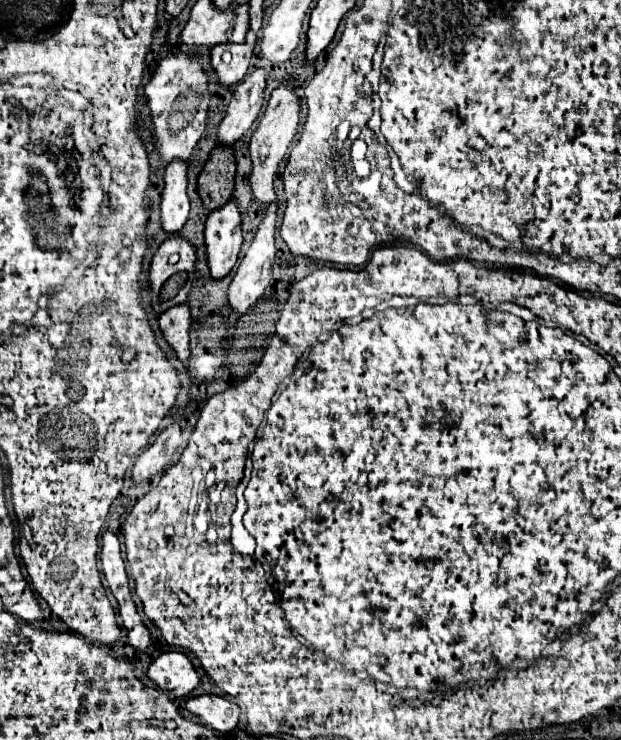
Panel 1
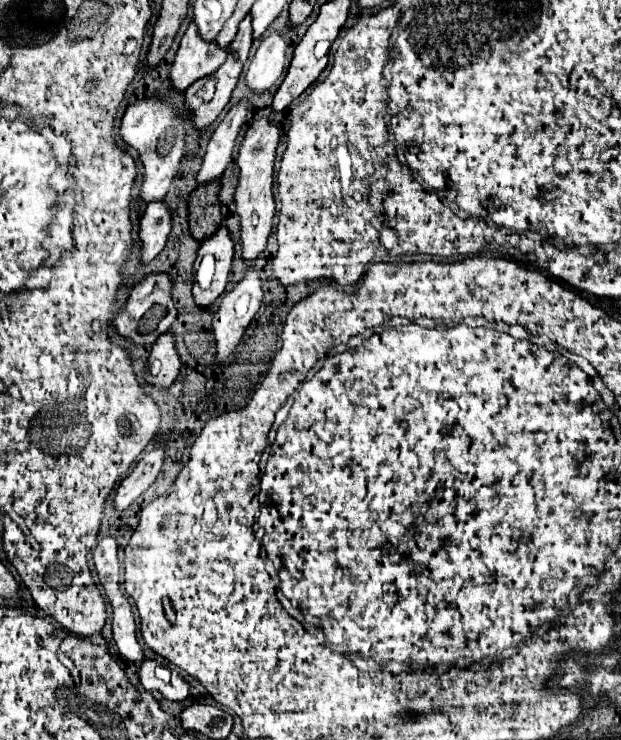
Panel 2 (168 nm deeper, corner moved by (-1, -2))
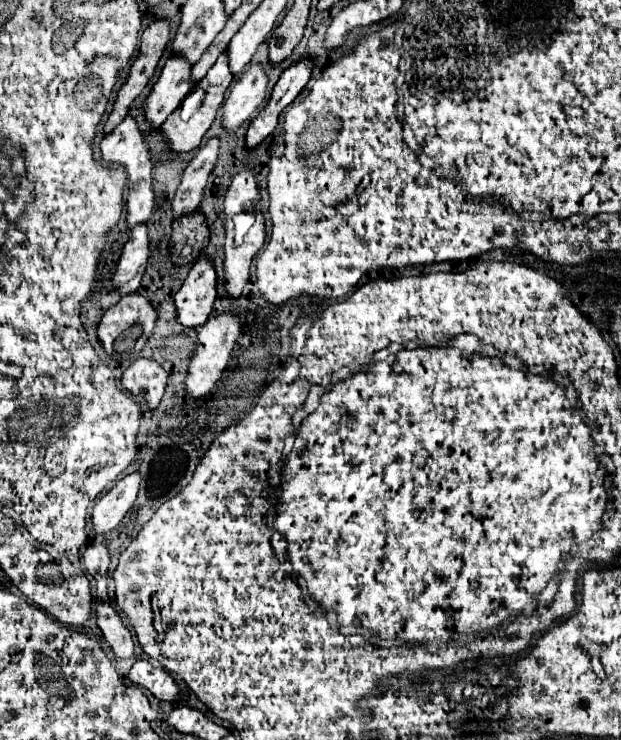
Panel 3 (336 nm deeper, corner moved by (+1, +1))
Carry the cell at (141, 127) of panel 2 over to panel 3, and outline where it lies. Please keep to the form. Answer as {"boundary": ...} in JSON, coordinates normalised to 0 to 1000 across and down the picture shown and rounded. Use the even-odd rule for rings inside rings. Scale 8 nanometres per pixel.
{"boundary":[[[203,155],[200,164],[180,180],[167,182],[161,201],[164,201],[164,215],[171,215],[177,220],[193,220],[206,234],[206,247],[209,247],[206,274],[203,274],[206,307],[216,307],[222,301],[235,301],[245,291],[245,282],[248,282],[248,255],[245,255],[245,226],[248,226],[248,220],[245,220],[245,207],[238,201],[235,185],[222,174],[219,161],[213,155]]]}

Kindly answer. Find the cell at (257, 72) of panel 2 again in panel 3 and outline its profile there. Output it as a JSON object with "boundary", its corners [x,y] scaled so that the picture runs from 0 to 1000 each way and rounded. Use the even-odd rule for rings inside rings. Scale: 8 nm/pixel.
{"boundary":[[[403,85],[403,91],[383,104],[377,118],[370,120],[370,128],[357,145],[357,166],[370,180],[377,180],[396,161],[403,161],[406,153],[425,139],[428,115],[432,101],[425,96],[425,88]]]}

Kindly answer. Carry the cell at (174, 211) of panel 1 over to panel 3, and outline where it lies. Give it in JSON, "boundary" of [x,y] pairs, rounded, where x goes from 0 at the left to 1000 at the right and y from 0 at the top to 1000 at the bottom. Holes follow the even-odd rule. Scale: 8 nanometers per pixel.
{"boundary":[[[219,304],[219,309],[213,309],[209,323],[203,326],[187,369],[180,374],[184,388],[193,393],[193,399],[222,393],[232,364],[235,364],[235,353],[242,345],[242,320],[238,320],[238,307],[235,304]]]}

